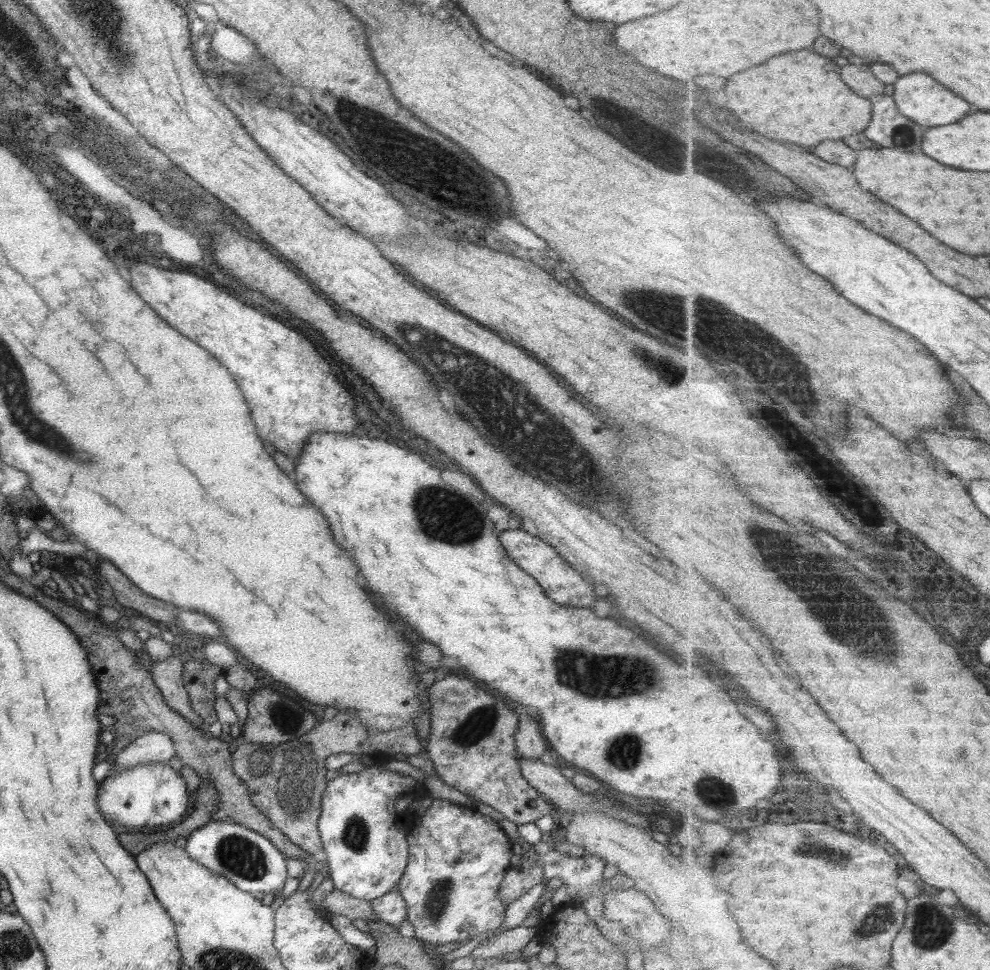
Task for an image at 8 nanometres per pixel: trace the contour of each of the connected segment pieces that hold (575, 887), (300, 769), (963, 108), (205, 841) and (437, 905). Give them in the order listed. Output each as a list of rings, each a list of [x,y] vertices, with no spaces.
[[[554,849],[540,858],[543,879],[559,878],[570,892],[583,892],[586,899],[582,908],[592,921],[602,916],[602,894],[604,889],[603,862],[599,858],[584,854],[571,858]]]
[[[342,710],[341,714],[315,725],[307,734],[281,744],[253,744],[237,740],[233,742],[230,757],[232,771],[244,782],[255,809],[292,844],[312,856],[315,852],[322,851],[317,820],[321,813],[322,792],[327,782],[324,777],[327,771],[323,767],[324,759],[331,754],[346,752],[373,755],[379,760],[387,760],[395,754],[417,755],[419,748],[419,739],[413,724],[383,732],[363,726],[356,716],[348,710]]]
[[[927,73],[900,75],[899,80],[894,84],[892,97],[904,117],[913,119],[925,129],[959,122],[971,112],[971,104],[967,100],[963,100],[954,90]]]
[[[210,822],[189,833],[182,845],[191,860],[225,878],[242,892],[276,896],[283,889],[286,857],[267,838],[253,830],[235,823]]]
[[[433,798],[419,818],[417,829],[404,838],[408,845],[408,860],[396,890],[404,900],[406,919],[413,926],[413,936],[419,941],[441,945],[466,942],[480,932],[501,924],[507,904],[502,904],[497,890],[511,866],[511,844],[497,822],[483,816],[473,807],[459,806],[447,800]]]

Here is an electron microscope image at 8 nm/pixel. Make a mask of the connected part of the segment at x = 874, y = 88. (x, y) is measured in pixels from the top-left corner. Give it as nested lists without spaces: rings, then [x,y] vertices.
[[[865,62],[861,65],[848,63],[842,66],[843,80],[847,86],[864,97],[879,95],[885,92],[885,83],[881,82],[872,71],[871,64]]]

